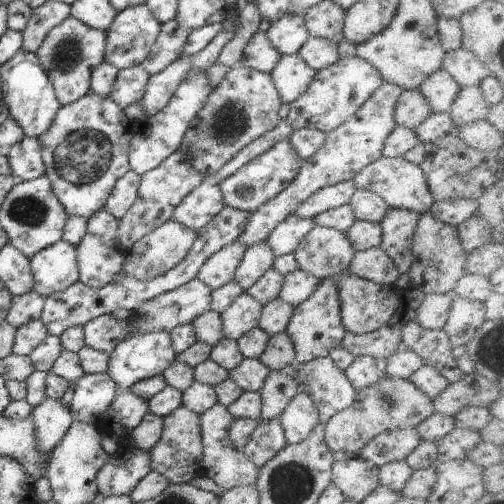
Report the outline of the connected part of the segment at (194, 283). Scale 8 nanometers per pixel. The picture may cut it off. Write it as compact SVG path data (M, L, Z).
M196 278L176 290L160 294L160 296L152 298L152 300L144 302L139 310L131 312L129 320L132 320L132 318L134 320L132 320L132 326L130 326L130 332L128 332L126 339L140 336L140 334L148 334L152 330L170 332L177 326L192 324L197 316L204 314L210 309L212 291L209 286L206 286L204 282Z

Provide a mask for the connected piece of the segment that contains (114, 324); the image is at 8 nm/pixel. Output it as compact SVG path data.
M100 315L84 324L85 346L111 353L122 341L126 321L119 321L109 315Z

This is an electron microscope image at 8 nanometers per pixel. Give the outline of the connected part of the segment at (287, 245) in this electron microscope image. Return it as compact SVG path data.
M290 215L274 228L266 242L274 250L275 257L293 254L300 241L315 225L314 219L302 219Z

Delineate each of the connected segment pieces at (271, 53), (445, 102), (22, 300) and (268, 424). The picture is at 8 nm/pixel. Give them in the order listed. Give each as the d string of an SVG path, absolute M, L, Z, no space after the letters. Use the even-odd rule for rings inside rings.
M256 32L243 49L241 62L248 68L270 74L283 56L270 44L265 32Z
M442 67L438 72L428 76L419 86L419 89L422 96L428 100L433 114L440 114L449 112L452 102L458 96L461 88Z
M33 288L23 295L13 296L10 310L5 321L12 328L20 328L33 320L40 319L44 308L45 297L40 296Z
M279 418L258 421L258 426L252 432L248 442L241 450L256 468L262 468L276 456L282 448L286 448L287 440Z

